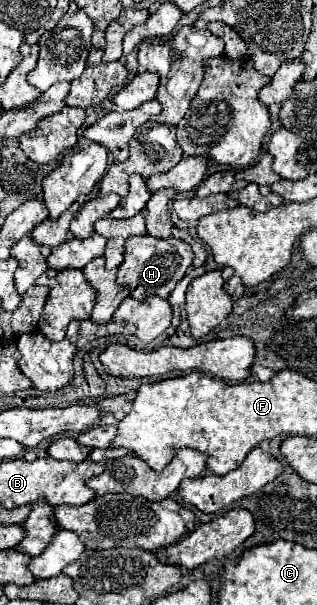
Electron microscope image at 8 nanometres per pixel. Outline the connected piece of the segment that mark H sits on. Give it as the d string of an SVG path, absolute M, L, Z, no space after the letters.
M131 236L125 244L125 260L119 266L117 282L125 286L131 292L131 298L149 298L149 296L161 296L167 298L175 284L185 276L187 268L193 262L193 250L185 240L177 238L151 238L145 236Z

